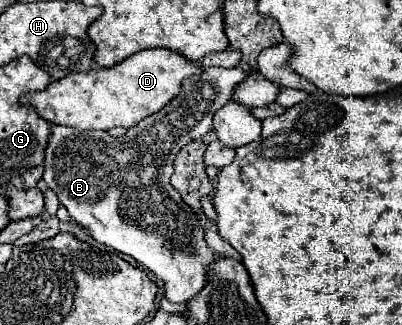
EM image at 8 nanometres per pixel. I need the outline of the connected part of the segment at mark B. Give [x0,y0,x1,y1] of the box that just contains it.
[43,68,247,302]

